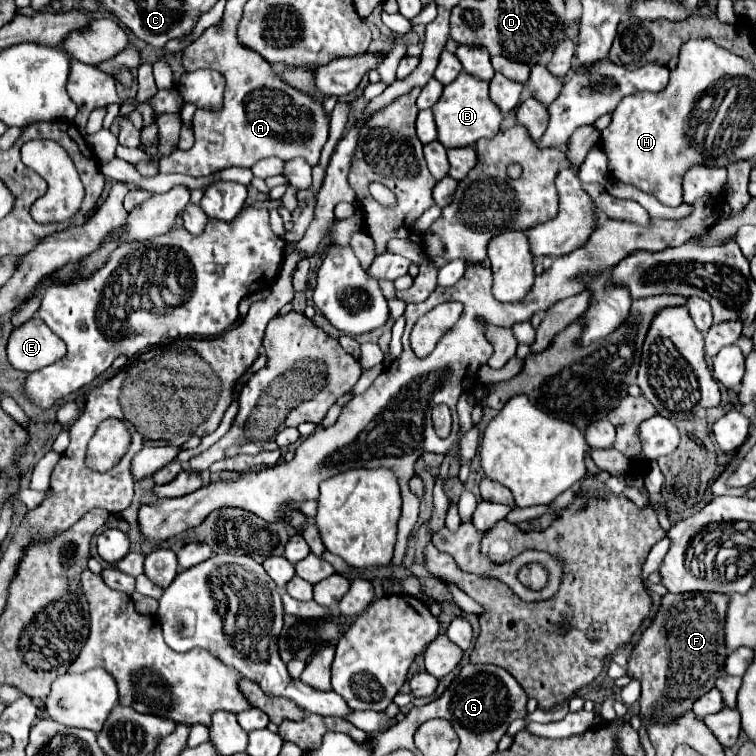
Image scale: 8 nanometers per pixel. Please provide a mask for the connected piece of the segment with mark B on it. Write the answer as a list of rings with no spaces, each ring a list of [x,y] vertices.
[[[461,72],[451,84],[443,88],[439,102],[431,110],[435,114],[437,140],[445,148],[473,146],[479,138],[493,138],[499,132],[503,120],[501,110],[489,98],[489,84],[467,72]]]

